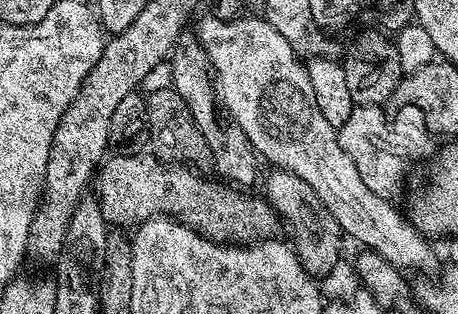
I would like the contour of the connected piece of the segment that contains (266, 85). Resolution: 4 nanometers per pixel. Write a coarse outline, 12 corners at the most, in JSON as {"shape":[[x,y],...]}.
{"shape":[[264,17],[195,34],[217,98],[342,232],[402,272],[430,240],[363,185],[306,64]]}

